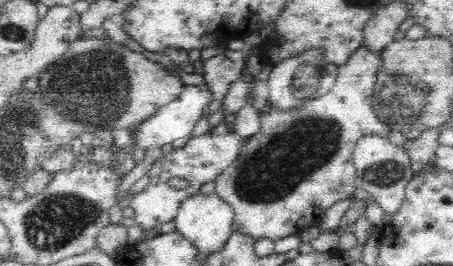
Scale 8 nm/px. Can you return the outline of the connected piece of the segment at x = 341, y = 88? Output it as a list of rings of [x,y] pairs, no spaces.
[[[358,48],[346,59],[346,63],[337,67],[338,77],[332,90],[318,99],[290,110],[272,107],[270,103],[264,107],[260,132],[244,139],[238,161],[215,179],[214,193],[229,203],[235,212],[233,232],[273,242],[286,236],[299,236],[305,229],[318,224],[334,203],[340,199],[355,198],[357,170],[352,155],[356,143],[366,135],[382,136],[391,132],[390,127],[380,122],[372,110],[381,51]]]

